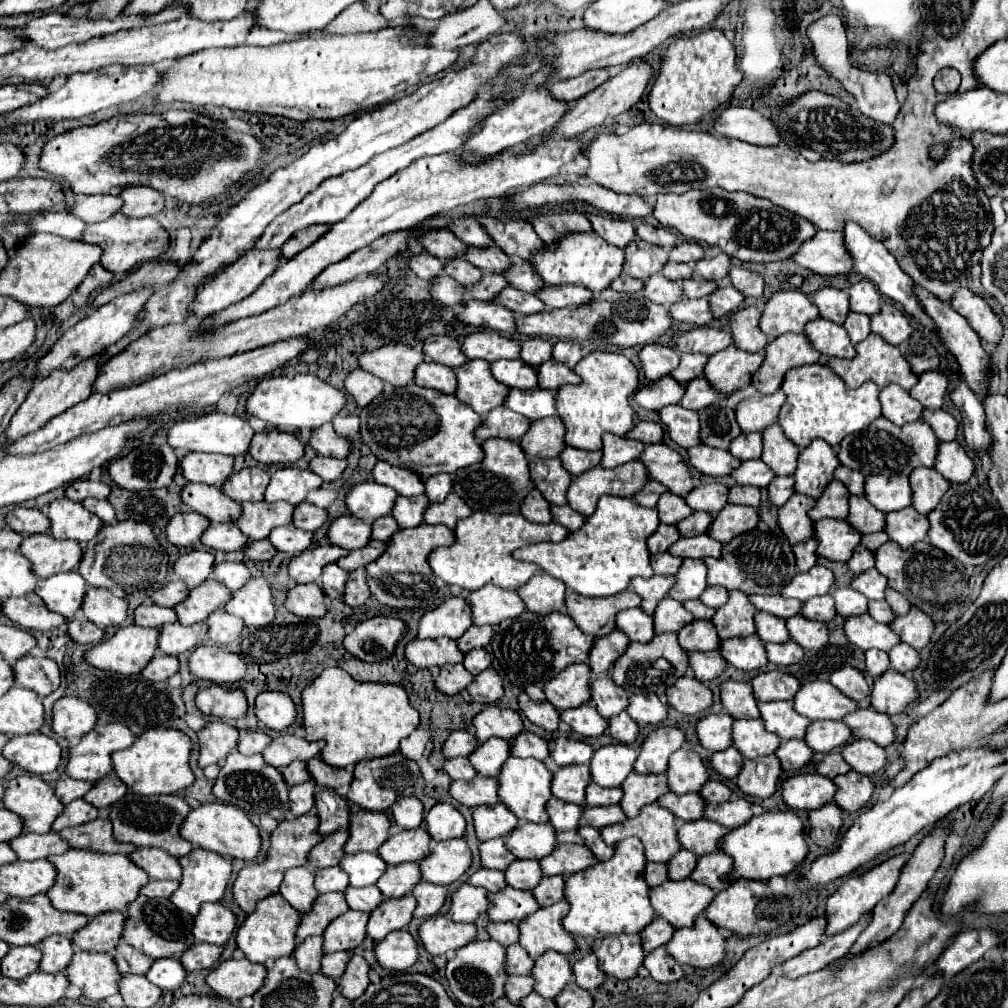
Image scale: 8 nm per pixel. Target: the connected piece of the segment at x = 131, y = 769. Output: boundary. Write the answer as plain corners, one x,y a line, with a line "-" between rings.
149,729
127,751
115,751
113,767
129,791
135,795
161,795
161,793
179,793
185,791
195,775
189,767
191,759
191,739
179,729

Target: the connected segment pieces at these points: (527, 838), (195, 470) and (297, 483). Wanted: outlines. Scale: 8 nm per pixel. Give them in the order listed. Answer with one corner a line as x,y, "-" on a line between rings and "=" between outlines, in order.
519,823
519,827
505,837
505,845
513,855
519,855
517,859
543,859
547,857
559,843
555,837
555,829
535,823
=
189,453
181,459
181,469
187,481
221,487
225,479
233,473
233,459
227,455
=
283,467
271,475
271,483
265,491
265,501
287,501
291,505
299,505
305,501
309,491
319,489
323,479
313,471
305,471
299,467

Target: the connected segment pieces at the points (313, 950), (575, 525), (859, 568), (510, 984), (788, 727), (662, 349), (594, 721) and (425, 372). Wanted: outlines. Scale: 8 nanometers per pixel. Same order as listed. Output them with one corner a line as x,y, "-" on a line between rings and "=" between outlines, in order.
307,937
303,939
295,949
295,959
301,971
307,973
319,973
321,971
321,959
323,959
323,937
=
553,505
551,507
551,513
553,513
553,521
565,525
569,531
577,531
585,523
585,515
579,515
569,505
561,505
561,507
559,505
=
859,545
853,553
853,557
849,559
849,567
859,575
859,573
865,573
869,569
875,567
875,553
863,545
=
509,975
507,983
505,983
507,999
509,999
511,1003
515,1003
515,1005
517,1005
517,1003
521,1003
521,999
533,991
533,985
535,985
535,979
531,979
531,977
=
771,701
759,703
761,719
765,721
767,731
779,735
783,741
803,739
811,719
799,715
793,709
793,701
=
649,343
641,349
639,359
643,363
645,377
651,381
659,381
665,375
671,375
675,365
679,365
679,353
673,347
=
591,703
561,711
561,719
565,723
569,723
573,727
573,731
577,731
583,737
599,737
593,733
605,733
607,723
609,723
607,719
603,719
599,715
599,711
595,711
595,707
=
423,361
415,369
415,383
421,387
431,387
443,393
455,393
455,369
439,363

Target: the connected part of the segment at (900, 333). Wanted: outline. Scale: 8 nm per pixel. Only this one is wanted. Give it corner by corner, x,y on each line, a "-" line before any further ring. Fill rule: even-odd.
885,303
881,313
871,317
871,329
891,345
899,345
907,341
915,331
911,319
897,305
891,303

